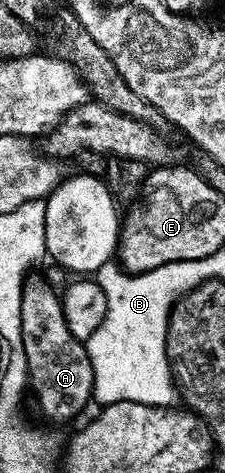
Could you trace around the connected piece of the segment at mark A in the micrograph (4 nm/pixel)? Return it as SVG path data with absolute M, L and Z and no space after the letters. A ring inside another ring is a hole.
M28 274L21 293L21 341L27 358L29 391L35 394L45 418L63 423L73 418L87 402L92 402L93 365L86 342L69 333L62 298L54 295L50 285L35 274Z

